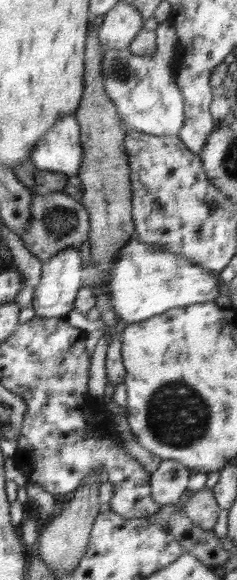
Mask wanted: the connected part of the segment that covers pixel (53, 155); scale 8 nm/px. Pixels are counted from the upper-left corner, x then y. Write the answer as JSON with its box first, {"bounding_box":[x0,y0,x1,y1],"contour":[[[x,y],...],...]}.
{"bounding_box":[30,114,82,176],"contour":[[[74,114],[66,115],[46,131],[30,155],[38,169],[77,176],[82,162],[80,125]]]}

